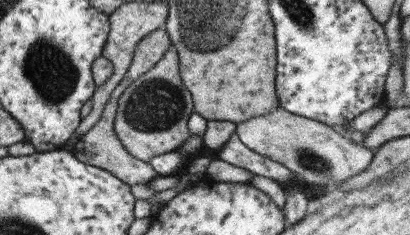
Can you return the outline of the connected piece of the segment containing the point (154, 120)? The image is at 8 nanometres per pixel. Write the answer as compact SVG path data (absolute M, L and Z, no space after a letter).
M168 50L153 67L150 67L136 80L133 80L121 92L117 101L113 131L124 150L133 158L147 162L153 156L174 151L177 146L180 146L182 141L188 138L187 120L194 111L193 102L191 101L191 94L182 84L179 77L177 53L174 50Z

